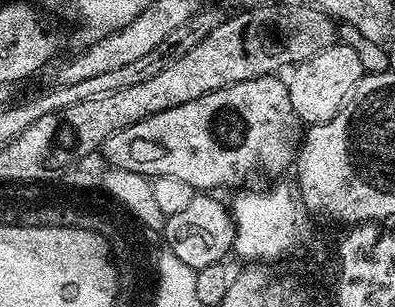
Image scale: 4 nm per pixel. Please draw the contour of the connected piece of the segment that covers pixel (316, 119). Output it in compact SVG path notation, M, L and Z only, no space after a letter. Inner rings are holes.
M337 43L322 50L318 55L299 62L289 73L292 74L287 74L286 80L290 91L290 104L294 106L301 122L310 126L321 125L338 115L340 108L356 90L356 84L364 76L365 69L360 53L352 43Z

